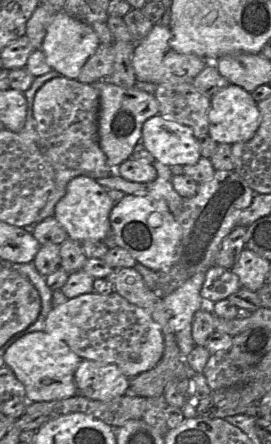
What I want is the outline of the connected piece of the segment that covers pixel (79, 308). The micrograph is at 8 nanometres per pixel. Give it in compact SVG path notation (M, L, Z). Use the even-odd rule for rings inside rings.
M116 292L86 293L54 306L41 332L65 342L82 360L117 365L130 379L153 369L164 353L164 336L160 325L145 310Z

